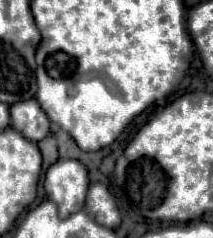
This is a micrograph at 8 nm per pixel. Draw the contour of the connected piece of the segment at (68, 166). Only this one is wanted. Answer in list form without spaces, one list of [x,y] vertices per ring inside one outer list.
[[[59,159],[45,173],[45,193],[57,203],[59,217],[69,217],[83,209],[89,187],[87,169],[81,161]]]

